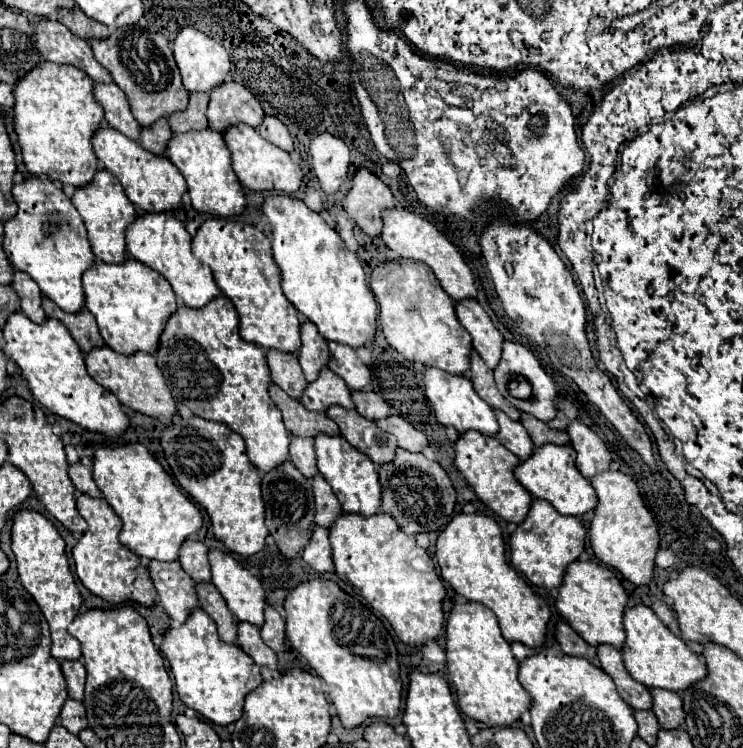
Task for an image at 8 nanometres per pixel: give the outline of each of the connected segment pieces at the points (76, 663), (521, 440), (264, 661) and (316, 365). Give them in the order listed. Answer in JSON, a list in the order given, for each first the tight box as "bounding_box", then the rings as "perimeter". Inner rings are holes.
[{"bounding_box":[62,660,86,700],"perimeter":[[[66,660],[66,662],[62,662],[62,674],[68,684],[68,696],[74,700],[82,700],[84,682],[86,682],[84,664],[80,660]]]},{"bounding_box":[494,410,534,460],"perimeter":[[[494,410],[496,418],[498,418],[498,424],[500,424],[500,430],[496,434],[496,438],[510,450],[514,452],[520,460],[528,458],[534,450],[534,444],[528,436],[528,432],[524,432],[524,426],[518,422],[518,420],[512,420],[508,418],[502,410]]]},{"bounding_box":[238,622,276,670],"perimeter":[[[238,622],[238,646],[258,664],[258,666],[268,666],[276,670],[276,654],[272,648],[268,648],[262,638],[260,630],[252,624]]]},{"bounding_box":[298,320,328,382],"perimeter":[[[310,320],[302,322],[300,338],[302,338],[302,346],[298,350],[298,360],[306,380],[312,382],[316,380],[320,368],[328,364],[328,344],[320,336],[320,332],[316,332],[316,326]]]}]

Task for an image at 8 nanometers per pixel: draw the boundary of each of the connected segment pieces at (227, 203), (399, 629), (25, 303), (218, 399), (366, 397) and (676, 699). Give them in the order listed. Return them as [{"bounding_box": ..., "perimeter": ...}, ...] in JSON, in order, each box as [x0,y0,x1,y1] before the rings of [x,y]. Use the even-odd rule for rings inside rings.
[{"bounding_box":[166,128,246,218],"perimeter":[[[212,128],[192,130],[192,132],[182,132],[182,134],[176,132],[172,134],[172,142],[168,142],[166,156],[168,160],[172,160],[172,164],[176,164],[176,168],[186,178],[188,196],[192,200],[192,206],[198,212],[208,212],[214,216],[228,218],[244,210],[246,198],[244,198],[240,182],[236,180],[236,174],[232,172],[230,152],[224,146],[220,132]]]},{"bounding_box":[328,512,444,646],"perimeter":[[[342,512],[328,532],[336,574],[344,582],[350,582],[370,606],[392,624],[402,642],[420,646],[442,634],[444,584],[428,552],[416,544],[414,536],[402,532],[392,516],[386,512],[376,512],[372,516]]]},{"bounding_box":[10,270,46,322],"perimeter":[[[14,270],[14,280],[12,280],[12,284],[10,284],[14,290],[16,290],[16,294],[20,296],[20,308],[22,308],[22,312],[30,318],[30,320],[34,320],[34,322],[44,322],[44,318],[46,318],[46,314],[44,314],[44,310],[40,308],[40,300],[42,300],[42,292],[40,292],[40,288],[38,288],[38,284],[28,276],[28,274],[24,274],[24,272],[20,272],[20,270]]]},{"bounding_box":[154,296,290,472],"perimeter":[[[216,296],[204,308],[178,306],[164,324],[164,334],[154,356],[172,396],[184,402],[196,416],[224,422],[238,432],[256,468],[268,472],[288,460],[290,436],[280,410],[268,396],[270,370],[264,350],[240,338],[238,316],[226,296]]]},{"bounding_box":[352,390,390,420],"perimeter":[[[354,390],[352,400],[356,410],[368,420],[380,420],[384,416],[390,416],[390,406],[372,390]]]},{"bounding_box":[648,688,684,728],"perimeter":[[[648,688],[652,696],[652,712],[656,714],[662,728],[678,728],[684,722],[682,700],[676,692],[664,688]]]}]

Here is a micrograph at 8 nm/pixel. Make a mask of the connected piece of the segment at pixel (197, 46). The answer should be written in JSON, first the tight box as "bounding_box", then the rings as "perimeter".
{"bounding_box":[172,26,230,92],"perimeter":[[[184,26],[178,32],[178,36],[172,40],[172,52],[188,92],[210,92],[212,88],[216,88],[226,80],[226,74],[230,70],[228,52],[222,48],[220,42],[212,40],[210,36],[200,32],[196,26]]]}

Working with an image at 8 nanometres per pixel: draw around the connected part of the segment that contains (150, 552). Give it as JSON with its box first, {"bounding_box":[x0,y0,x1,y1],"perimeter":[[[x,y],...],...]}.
{"bounding_box":[92,442,202,560],"perimeter":[[[140,442],[100,446],[92,462],[96,486],[122,520],[120,542],[134,554],[150,560],[176,560],[180,544],[202,526],[200,508],[192,498],[182,492]]]}

